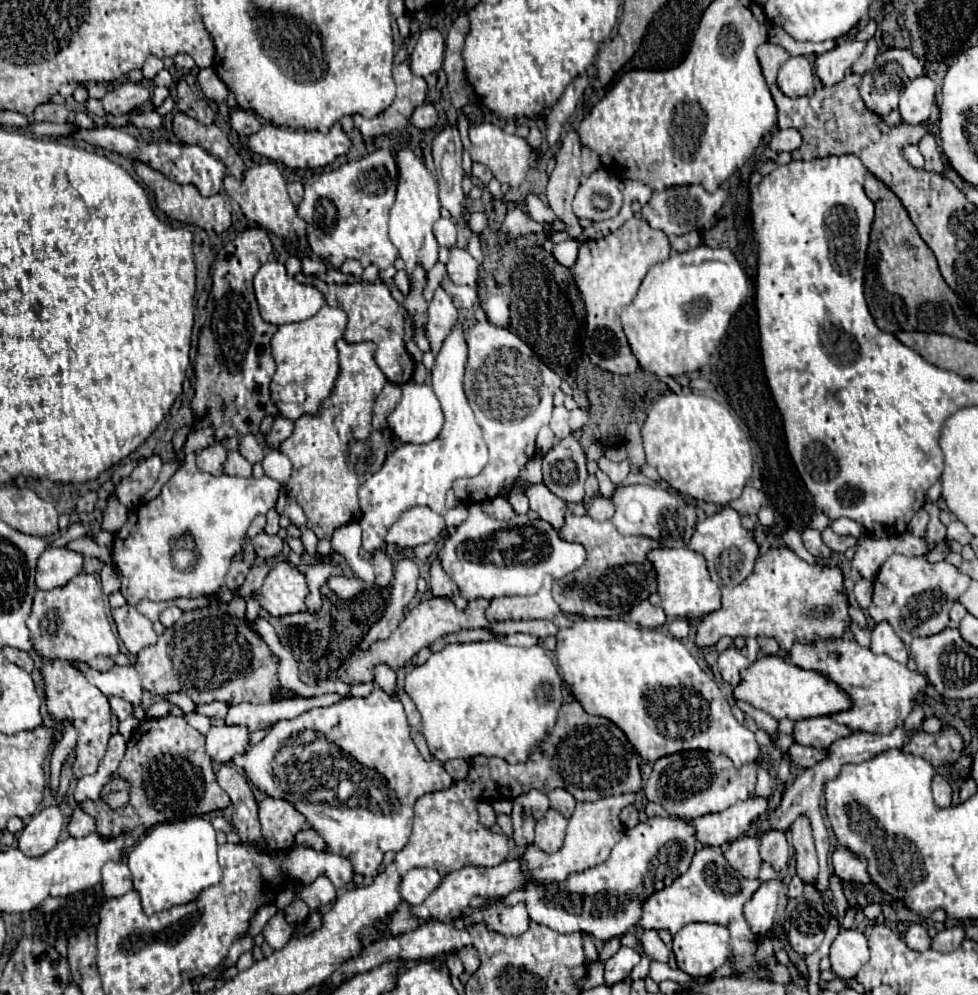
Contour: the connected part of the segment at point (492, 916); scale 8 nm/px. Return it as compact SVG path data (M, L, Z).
M500 901L488 905L486 909L464 909L462 911L466 925L474 925L478 921L486 923L488 929L500 931L504 935L522 935L528 929L530 917L526 913L524 903L518 903L514 907L504 907Z

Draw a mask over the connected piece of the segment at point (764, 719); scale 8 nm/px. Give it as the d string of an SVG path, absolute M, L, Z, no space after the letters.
M736 701L736 705L738 705L746 715L750 715L760 729L764 729L764 731L768 731L768 733L776 733L776 731L778 731L778 729L776 729L776 727L778 727L778 721L776 721L772 715L768 715L766 711L756 709L756 707L752 707L752 705L746 703L746 701Z

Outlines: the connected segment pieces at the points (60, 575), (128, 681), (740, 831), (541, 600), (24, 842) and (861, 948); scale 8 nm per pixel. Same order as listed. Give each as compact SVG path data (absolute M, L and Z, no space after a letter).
M48 547L38 559L36 585L44 591L62 587L82 571L82 565L82 553L72 551L68 547Z
M74 663L74 669L82 671L84 677L96 685L106 697L122 697L124 701L130 701L132 705L140 705L142 699L142 685L140 677L130 665L114 665L110 671L96 671L92 667L86 667L86 663Z
M750 797L746 801L738 801L726 811L710 813L694 819L696 837L702 845L726 845L732 839L748 833L754 819L762 817L768 811L768 801L764 797Z
M544 585L532 597L498 597L490 601L486 609L486 617L490 621L506 621L506 619L550 619L558 627L570 627L572 623L560 607L554 603L550 595L550 585Z
M46 807L34 815L18 837L18 847L28 857L38 857L56 847L62 831L62 811L58 807Z
M856 929L840 931L830 947L832 971L844 979L856 977L856 973L868 959L870 959L868 939L864 933Z

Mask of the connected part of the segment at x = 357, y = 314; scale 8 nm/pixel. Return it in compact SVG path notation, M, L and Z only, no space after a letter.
M315 276L315 287L324 294L326 303L332 307L340 307L348 313L348 327L344 339L348 343L362 343L372 341L380 349L376 351L376 363L388 381L402 385L408 383L414 375L414 361L406 349L404 341L404 313L402 305L394 301L390 289L382 283L352 283L352 285L327 284Z

